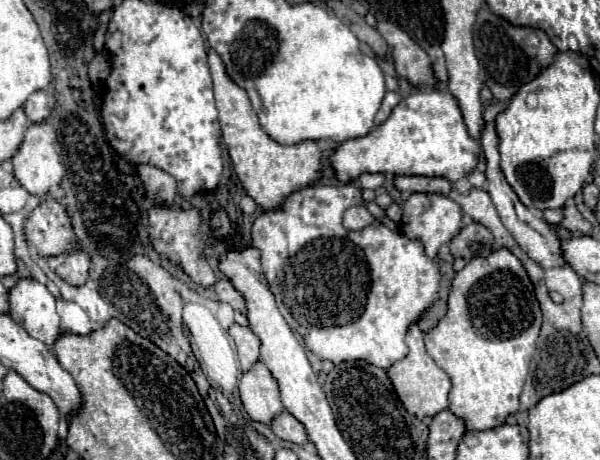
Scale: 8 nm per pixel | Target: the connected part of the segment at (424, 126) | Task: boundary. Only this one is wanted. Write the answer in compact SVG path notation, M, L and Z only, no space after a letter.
M422 89L402 99L376 131L372 129L366 137L340 143L330 161L336 177L344 183L358 179L362 173L424 175L456 183L480 165L480 155L480 143L468 133L456 97L450 91Z

